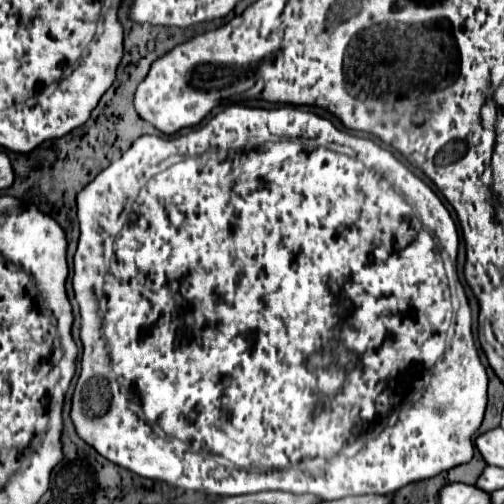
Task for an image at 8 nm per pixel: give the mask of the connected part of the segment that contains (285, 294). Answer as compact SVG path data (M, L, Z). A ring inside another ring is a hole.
M241 103L231 104L213 117L206 125L191 129L187 135L143 135L137 141L133 141L133 145L121 155L121 159L113 161L107 169L103 169L77 195L77 217L79 217L81 237L79 237L79 247L77 247L73 259L74 276L72 285L79 307L81 307L81 317L83 317L81 327L79 327L83 354L81 357L81 372L79 379L77 379L77 385L75 385L73 405L71 405L71 413L69 415L71 415L71 421L75 425L77 435L87 445L91 445L99 455L103 455L105 459L113 461L119 467L127 467L129 471L133 471L133 473L137 473L141 477L147 477L147 479L153 479L153 481L163 481L163 483L169 483L169 485L181 487L181 489L205 491L209 495L239 495L239 493L243 495L243 493L261 493L261 491L287 491L287 493L295 493L295 495L309 493L309 495L315 495L319 499L343 499L343 497L349 497L349 495L389 495L389 493L395 493L399 487L405 487L407 483L435 477L441 471L447 471L447 469L451 469L451 467L455 467L459 463L471 461L471 457L473 457L473 441L471 441L471 437L479 429L479 425L483 421L483 415L485 415L485 407L487 407L487 373L485 373L485 367L483 367L483 363L479 359L479 351L475 347L471 307L469 307L464 286L460 283L456 270L459 246L457 229L449 211L445 209L441 199L431 191L431 187L416 176L404 163L401 163L398 158L393 157L391 152L387 151L387 149L381 149L371 139L355 137L348 131L337 129L330 120L320 117L311 111L299 109L299 107L285 105L285 107L279 107L278 109L265 109L245 107ZM275 203L283 203L283 207L279 207L279 211L271 211L271 207L267 207L267 205L275 205ZM103 267L104 269L108 267L108 271L103 277L105 279L103 297L98 299L94 293L93 285L99 284L99 275L102 275L100 271ZM417 361L423 366L423 390L421 392L422 396L417 399L417 404L412 404L412 396L410 397L410 394L413 387L410 387L409 391L402 393L400 389L397 389L397 383L401 384L401 373L409 365L415 365Z

